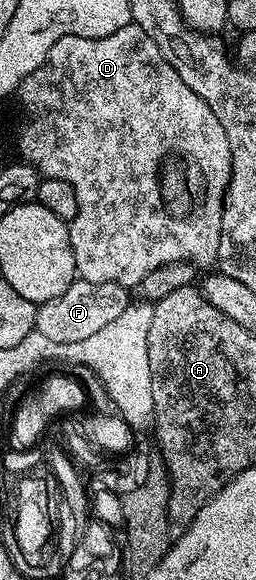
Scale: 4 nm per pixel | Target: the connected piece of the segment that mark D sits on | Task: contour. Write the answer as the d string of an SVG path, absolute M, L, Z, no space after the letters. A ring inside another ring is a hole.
M128 21L121 29L117 29L117 33L109 33L109 37L97 37L90 39L89 37L77 37L76 35L66 35L57 40L49 49L49 53L45 57L45 61L37 69L33 69L33 73L29 73L21 82L17 92L17 100L19 99L19 155L18 158L22 162L29 163L31 166L39 170L42 178L57 177L57 181L69 181L69 185L73 185L73 193L77 193L77 217L73 217L70 223L71 229L71 248L73 249L73 257L75 258L75 274L78 278L89 281L90 283L116 283L128 289L138 288L139 283L146 274L153 272L159 266L169 265L170 262L186 261L191 253L203 253L199 249L195 241L195 231L189 227L191 223L195 225L195 221L167 221L163 219L161 211L159 211L159 199L157 199L157 173L160 171L160 158L169 147L177 147L177 151L183 151L195 165L197 165L197 175L195 181L201 181L203 187L215 187L219 185L229 185L231 180L231 154L229 153L229 137L225 137L225 129L221 125L221 121L217 121L217 117L213 113L213 109L209 109L209 105L201 97L197 97L197 93L193 93L193 89L189 89L189 85L185 85L185 81L181 81L181 77L175 72L175 67L169 65L169 61L165 61L165 57L161 57L161 49L157 49L157 45L153 45L153 37L149 37L149 33L145 33L145 29L141 29L138 25ZM141 205L145 207L143 217L147 219L147 223L141 223Z

